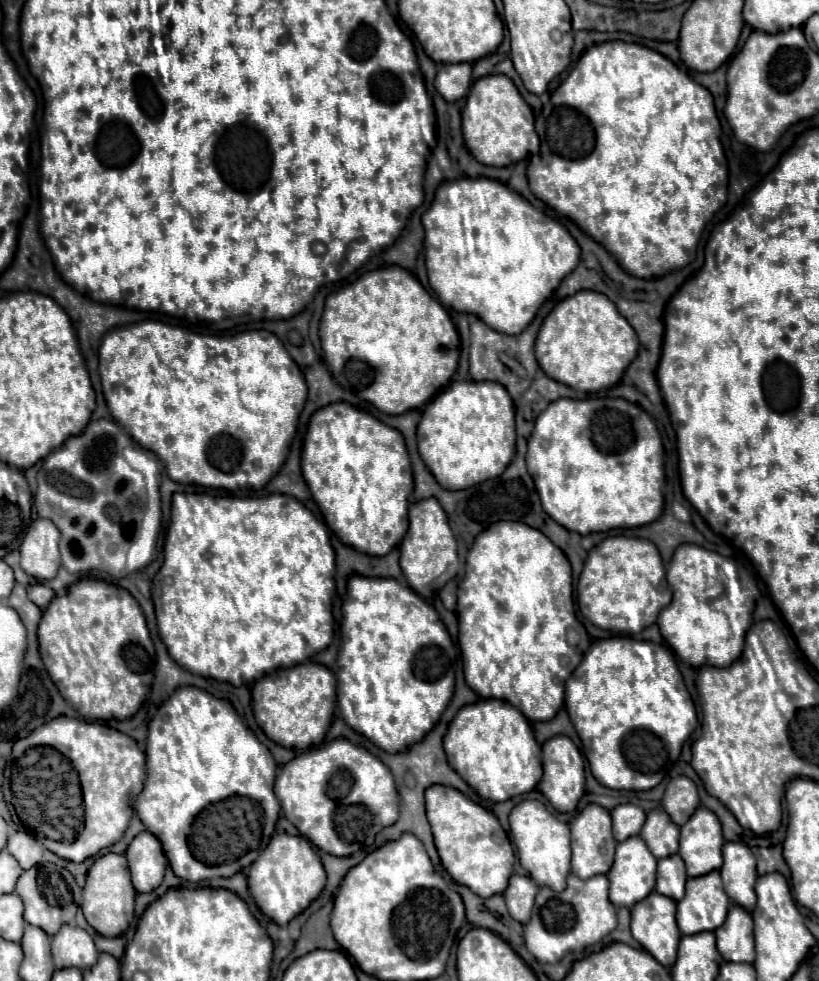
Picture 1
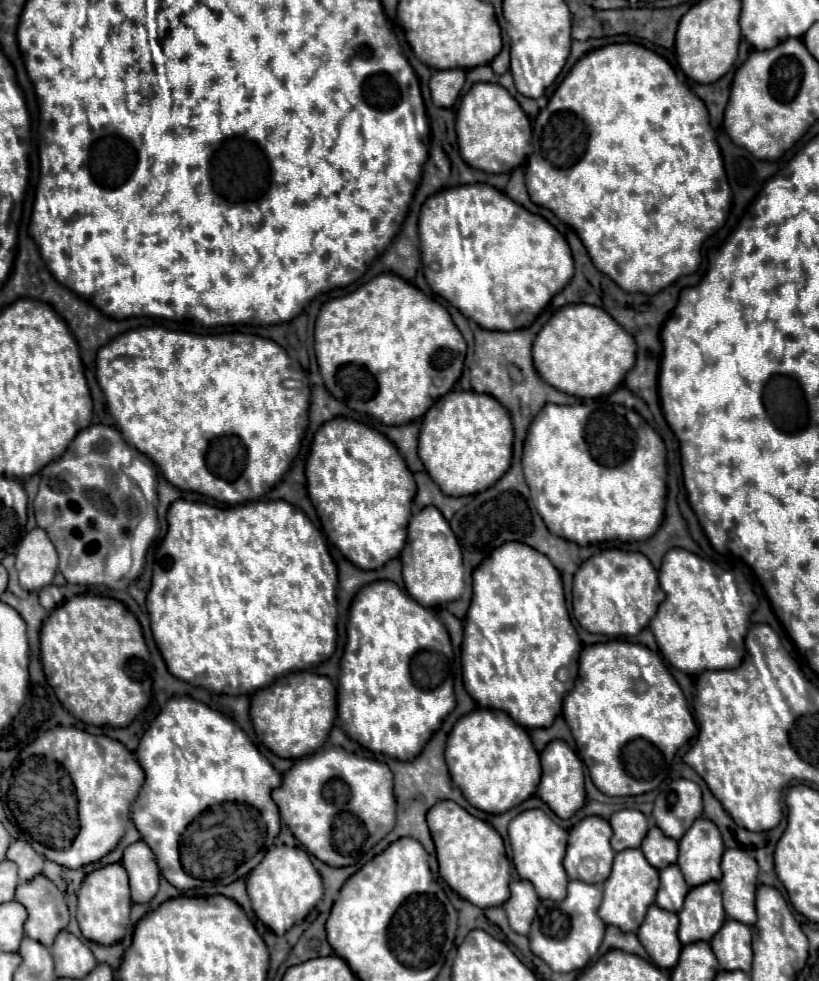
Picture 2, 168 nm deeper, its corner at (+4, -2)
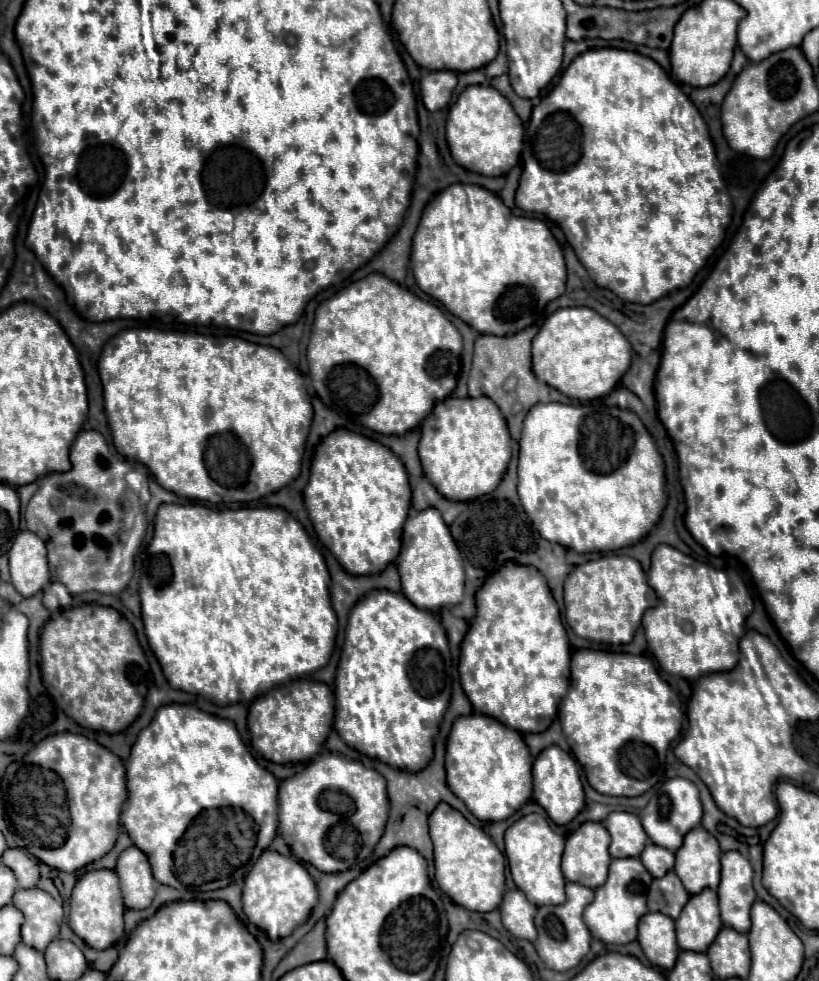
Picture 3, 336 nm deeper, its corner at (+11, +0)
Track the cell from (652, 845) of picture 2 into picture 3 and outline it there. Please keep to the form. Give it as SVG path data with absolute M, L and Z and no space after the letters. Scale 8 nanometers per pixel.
M648 842L642 856L640 856L640 860L644 860L644 866L648 868L648 872L652 872L654 878L660 878L660 876L664 876L664 872L672 870L674 852Z

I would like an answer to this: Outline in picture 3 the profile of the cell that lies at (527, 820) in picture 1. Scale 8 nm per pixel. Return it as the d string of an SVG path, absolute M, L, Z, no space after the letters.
M528 814L506 830L504 840L506 840L506 856L508 856L512 878L516 886L528 896L528 900L532 900L532 904L536 906L564 904L566 878L560 870L560 860L564 852L564 836L556 834L548 826L546 818L542 818L540 814Z

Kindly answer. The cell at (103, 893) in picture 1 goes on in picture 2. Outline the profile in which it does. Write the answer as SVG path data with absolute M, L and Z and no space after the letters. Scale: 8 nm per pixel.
M107 864L99 870L93 870L85 876L81 890L77 892L77 922L81 932L87 940L109 946L119 942L125 936L129 926L129 908L131 908L131 894L127 886L127 870L117 864Z

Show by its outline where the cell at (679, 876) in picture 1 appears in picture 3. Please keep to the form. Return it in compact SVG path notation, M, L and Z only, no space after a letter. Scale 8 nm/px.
M668 872L664 878L654 880L648 892L648 910L662 912L676 920L680 916L684 904L688 902L688 892L680 884L680 878L674 872Z

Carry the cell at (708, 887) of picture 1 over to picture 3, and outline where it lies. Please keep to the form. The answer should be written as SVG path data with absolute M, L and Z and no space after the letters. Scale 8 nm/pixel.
M706 888L696 896L690 896L684 912L676 920L676 936L678 946L690 952L706 952L708 944L720 932L722 920L718 910L716 892Z

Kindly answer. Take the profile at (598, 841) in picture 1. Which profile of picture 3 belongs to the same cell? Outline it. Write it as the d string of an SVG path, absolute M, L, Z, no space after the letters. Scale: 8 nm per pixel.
M584 822L566 838L562 872L566 880L596 890L608 876L608 830L598 822Z

